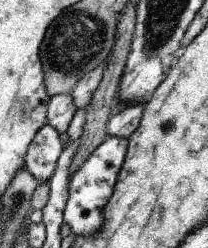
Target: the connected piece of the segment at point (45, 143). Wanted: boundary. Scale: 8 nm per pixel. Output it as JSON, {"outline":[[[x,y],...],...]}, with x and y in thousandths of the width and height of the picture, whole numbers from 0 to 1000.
{"outline":[[[245,504],[178,528],[125,613],[120,677],[188,738],[231,730],[260,698],[274,641],[308,601],[284,536]]]}

